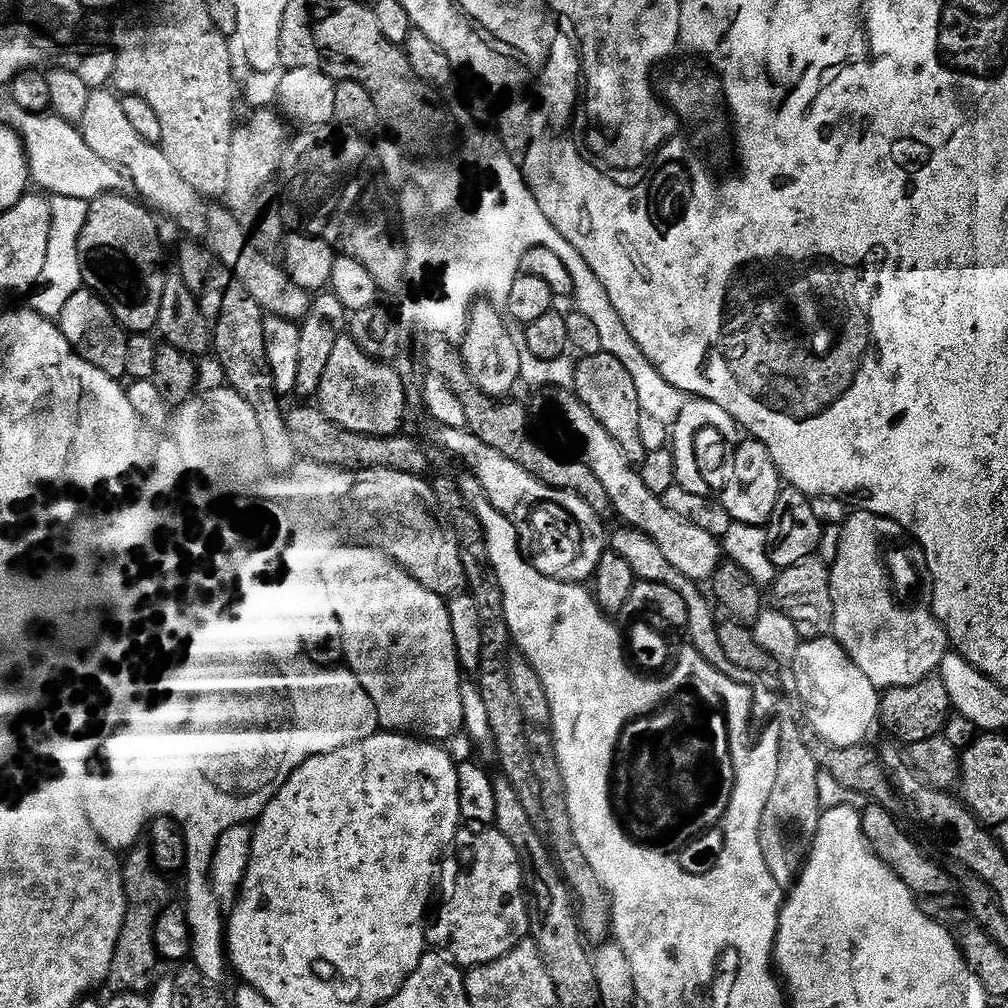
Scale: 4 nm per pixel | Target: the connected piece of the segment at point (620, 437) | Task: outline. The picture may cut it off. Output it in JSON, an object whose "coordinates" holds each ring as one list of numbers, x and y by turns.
{"coordinates":[[606,351,597,356,585,356,576,365,574,385,576,397,606,426,610,435,619,441,625,452,635,454,645,451,640,437,640,417,642,409,639,406,638,389,634,386,634,378,624,367,620,358,612,357]]}

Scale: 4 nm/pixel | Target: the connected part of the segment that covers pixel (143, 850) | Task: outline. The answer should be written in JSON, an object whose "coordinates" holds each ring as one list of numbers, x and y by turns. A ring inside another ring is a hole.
{"coordinates":[[137,846,127,853,128,861,123,861,124,897,128,900,128,915,122,926,122,934,118,938,118,946,114,950,114,962,110,973,111,983,117,984,120,992,140,992,149,987,153,979,152,971,158,965,156,943,154,942,154,923,157,915,168,907,173,899,168,889,169,877,156,867,151,851,147,847],[136,920,148,920,139,924],[148,979,149,984,148,984],[148,984,148,985,147,985]]}

